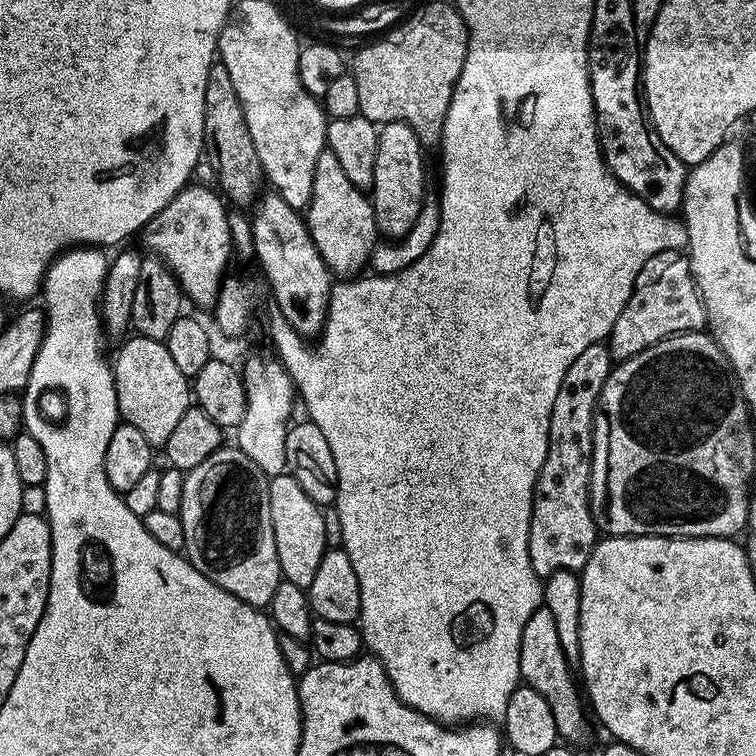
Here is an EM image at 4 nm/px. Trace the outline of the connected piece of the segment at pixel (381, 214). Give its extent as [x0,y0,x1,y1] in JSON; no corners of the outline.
[370,122,425,238]

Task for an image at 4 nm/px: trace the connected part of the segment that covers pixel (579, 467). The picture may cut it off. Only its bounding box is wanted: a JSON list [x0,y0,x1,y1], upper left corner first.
[528,342,614,578]

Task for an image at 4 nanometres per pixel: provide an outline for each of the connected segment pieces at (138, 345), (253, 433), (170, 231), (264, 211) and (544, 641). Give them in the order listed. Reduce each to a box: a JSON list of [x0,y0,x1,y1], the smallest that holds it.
[[114,334,190,446],[234,354,298,478],[142,182,234,310],[250,190,334,338],[520,606,588,742]]

